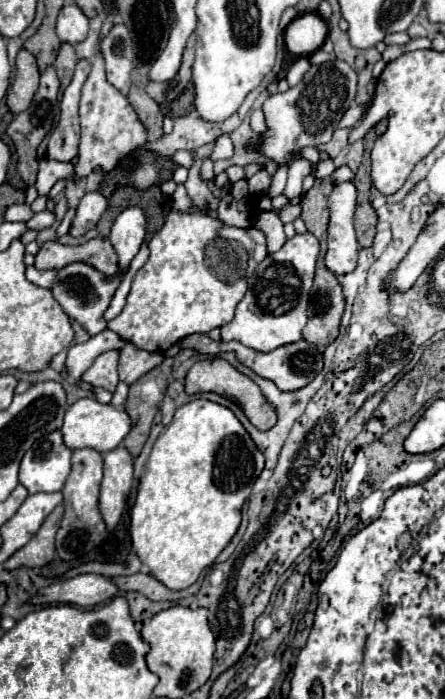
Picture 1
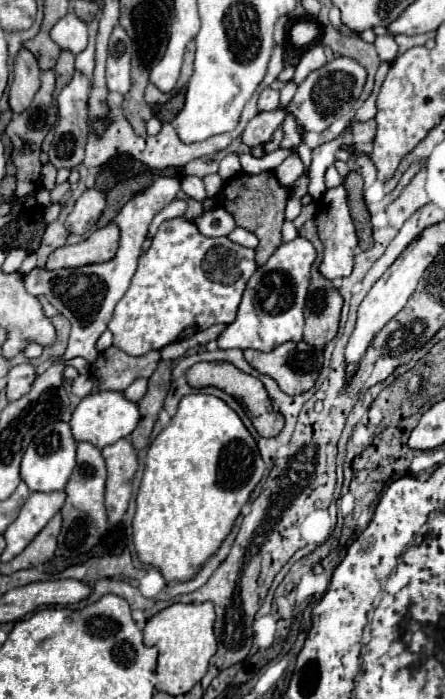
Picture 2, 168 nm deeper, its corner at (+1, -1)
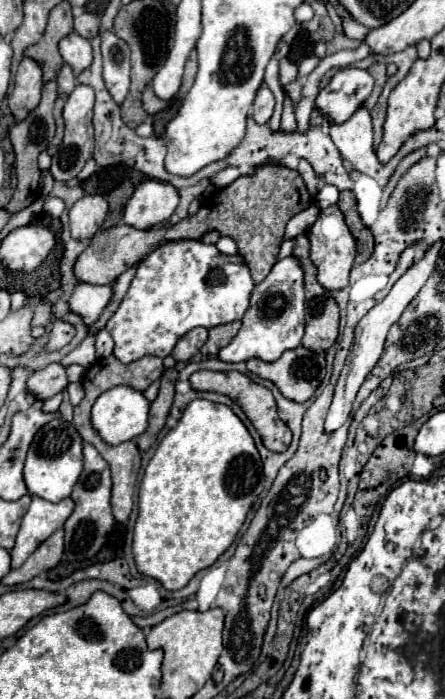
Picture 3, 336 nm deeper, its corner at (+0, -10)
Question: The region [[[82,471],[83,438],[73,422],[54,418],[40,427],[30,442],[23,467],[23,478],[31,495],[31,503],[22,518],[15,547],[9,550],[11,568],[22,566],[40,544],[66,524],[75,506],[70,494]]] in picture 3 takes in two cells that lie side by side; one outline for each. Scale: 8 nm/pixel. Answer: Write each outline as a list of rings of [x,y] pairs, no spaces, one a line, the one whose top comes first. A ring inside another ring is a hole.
[[[54,418],[46,423],[34,435],[23,467],[23,478],[31,496],[36,495],[58,503],[70,498],[74,484],[83,471],[83,438],[74,427],[61,418]]]
[[[36,495],[31,496],[29,509],[22,518],[22,524],[16,536],[15,547],[9,550],[11,568],[22,566],[40,544],[44,543],[56,530],[63,528],[74,511],[74,506],[72,498],[52,503]]]

